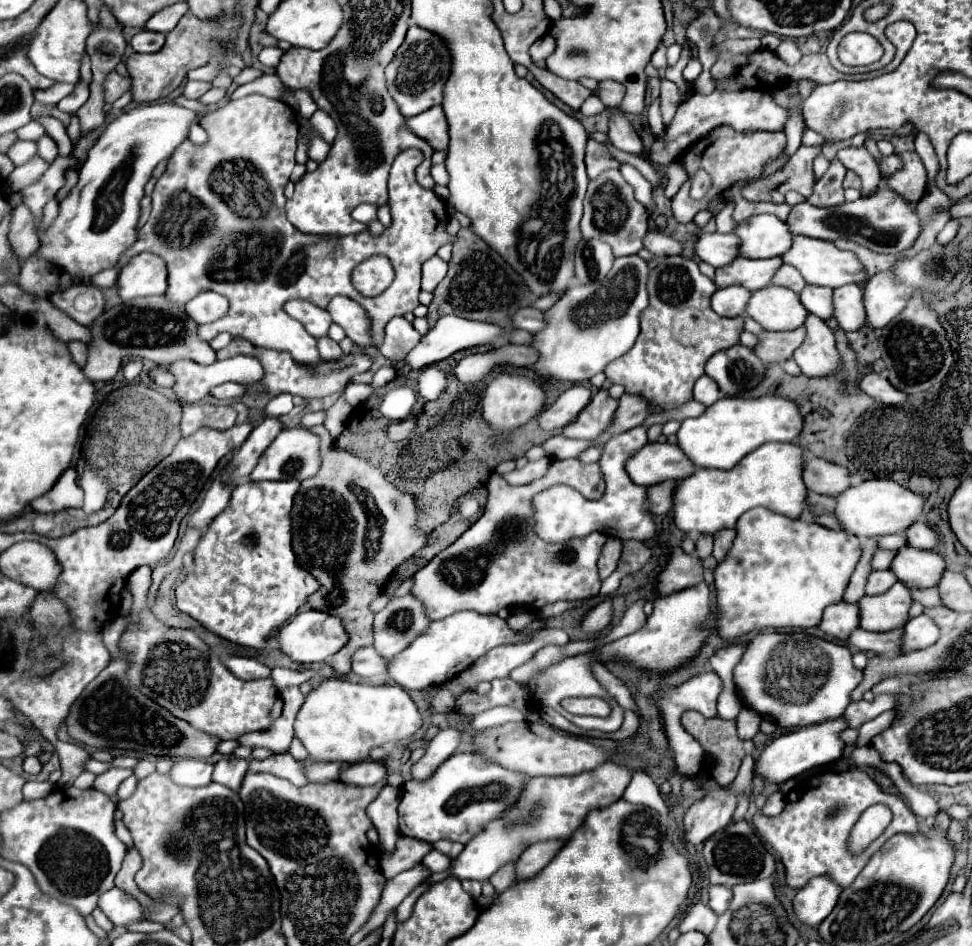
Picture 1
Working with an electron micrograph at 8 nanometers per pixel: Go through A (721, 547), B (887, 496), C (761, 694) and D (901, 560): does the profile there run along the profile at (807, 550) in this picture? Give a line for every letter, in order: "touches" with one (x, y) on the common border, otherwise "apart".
A: touches (730, 547)
B: touches (852, 534)
C: touches (779, 629)
D: apart

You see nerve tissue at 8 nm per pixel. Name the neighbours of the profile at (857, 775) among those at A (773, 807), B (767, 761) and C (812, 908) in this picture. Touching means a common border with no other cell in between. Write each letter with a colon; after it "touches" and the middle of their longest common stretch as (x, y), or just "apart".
A: touches (777, 814)
B: touches (810, 771)
C: touches (818, 876)

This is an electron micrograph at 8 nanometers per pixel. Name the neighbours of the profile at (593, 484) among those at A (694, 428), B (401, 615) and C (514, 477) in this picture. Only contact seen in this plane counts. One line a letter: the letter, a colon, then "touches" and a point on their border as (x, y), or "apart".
A: apart
B: touches (422, 604)
C: touches (527, 482)

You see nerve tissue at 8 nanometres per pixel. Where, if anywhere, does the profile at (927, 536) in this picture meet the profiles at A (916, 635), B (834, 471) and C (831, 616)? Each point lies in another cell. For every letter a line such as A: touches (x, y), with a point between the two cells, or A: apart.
A: apart
B: apart
C: apart

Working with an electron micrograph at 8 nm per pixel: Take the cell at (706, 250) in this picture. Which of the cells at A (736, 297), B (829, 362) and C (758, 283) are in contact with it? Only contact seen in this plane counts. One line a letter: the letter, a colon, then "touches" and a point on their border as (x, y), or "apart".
A: apart
B: apart
C: touches (728, 264)

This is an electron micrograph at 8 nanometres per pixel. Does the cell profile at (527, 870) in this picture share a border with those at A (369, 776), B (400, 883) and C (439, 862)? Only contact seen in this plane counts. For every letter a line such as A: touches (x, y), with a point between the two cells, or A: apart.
A: apart
B: apart
C: apart

